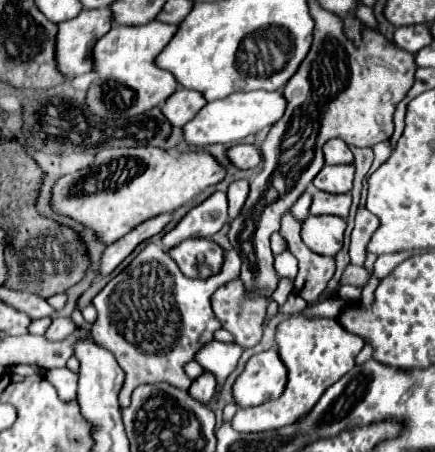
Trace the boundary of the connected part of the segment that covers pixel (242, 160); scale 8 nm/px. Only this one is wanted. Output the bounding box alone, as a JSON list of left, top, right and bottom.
[227,143,261,169]

